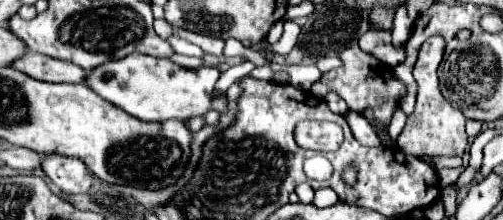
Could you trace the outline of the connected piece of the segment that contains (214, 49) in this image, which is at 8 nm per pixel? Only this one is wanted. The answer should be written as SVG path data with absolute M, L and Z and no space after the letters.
M176 29L176 33L182 39L202 47L210 55L222 55L222 51L224 51L224 41L222 39L212 39L212 37L206 37L206 35L200 35L200 33L192 33L192 31L186 31L186 29Z

